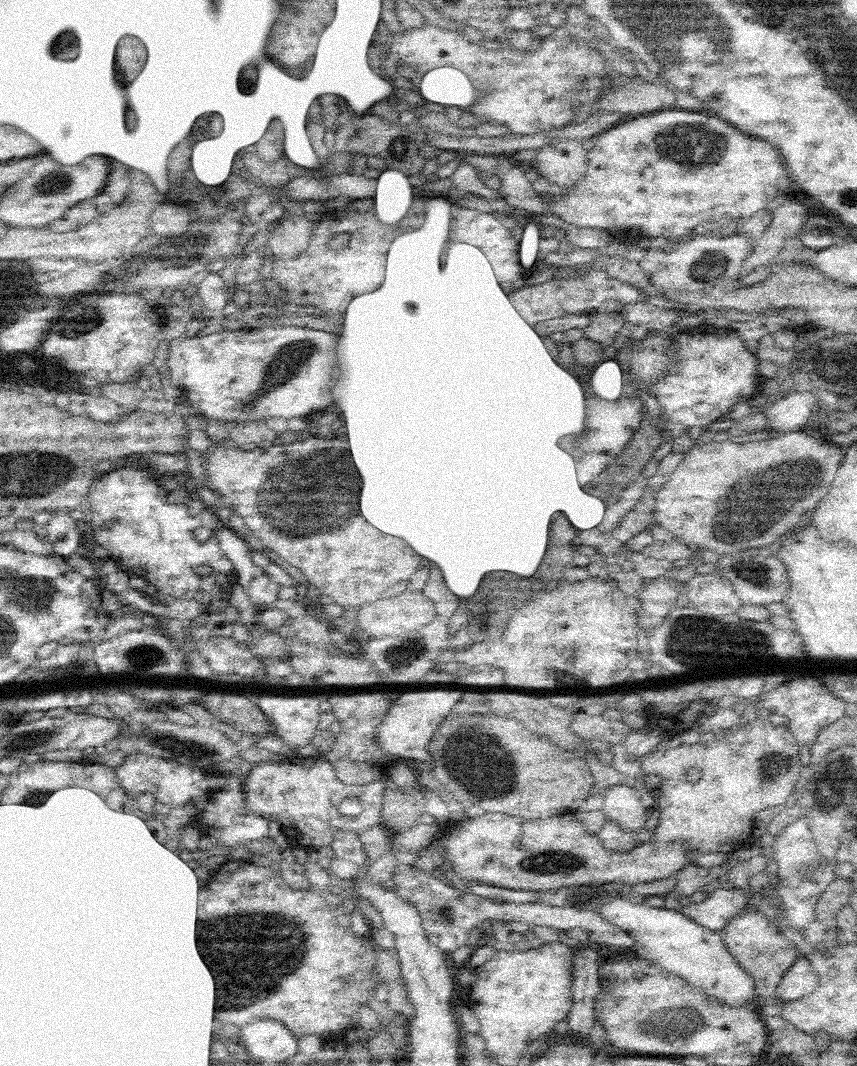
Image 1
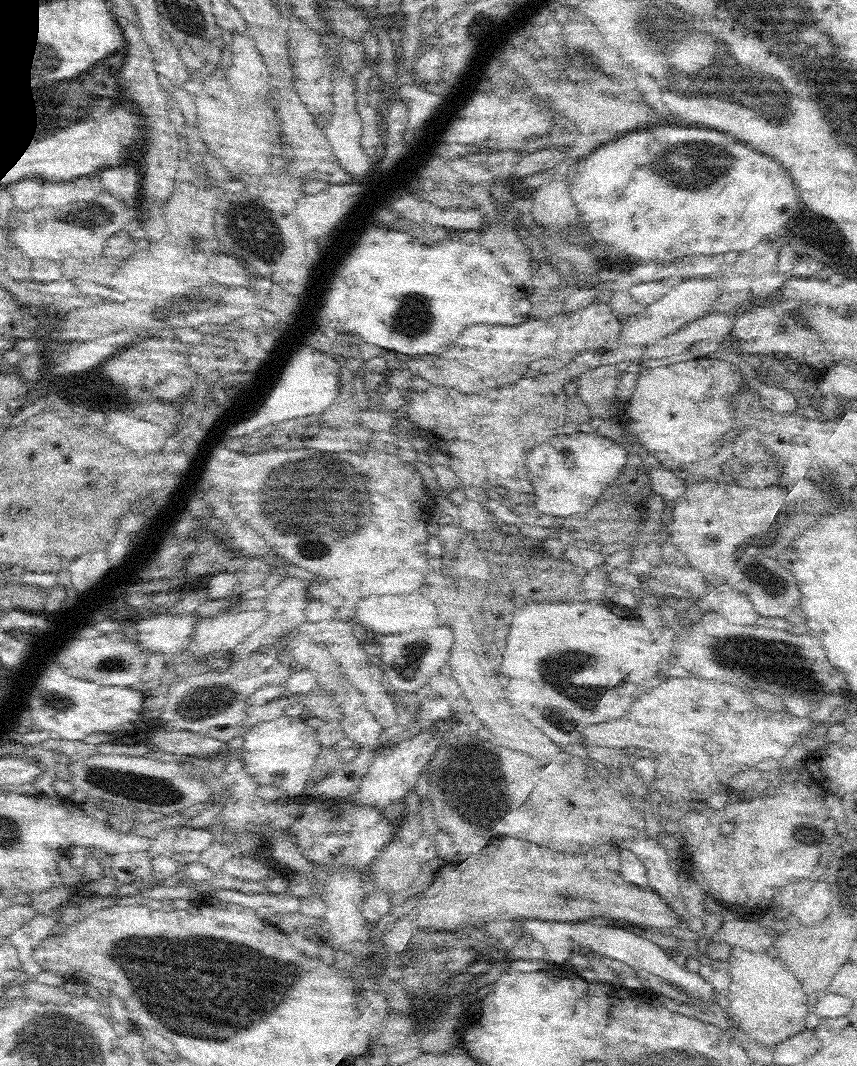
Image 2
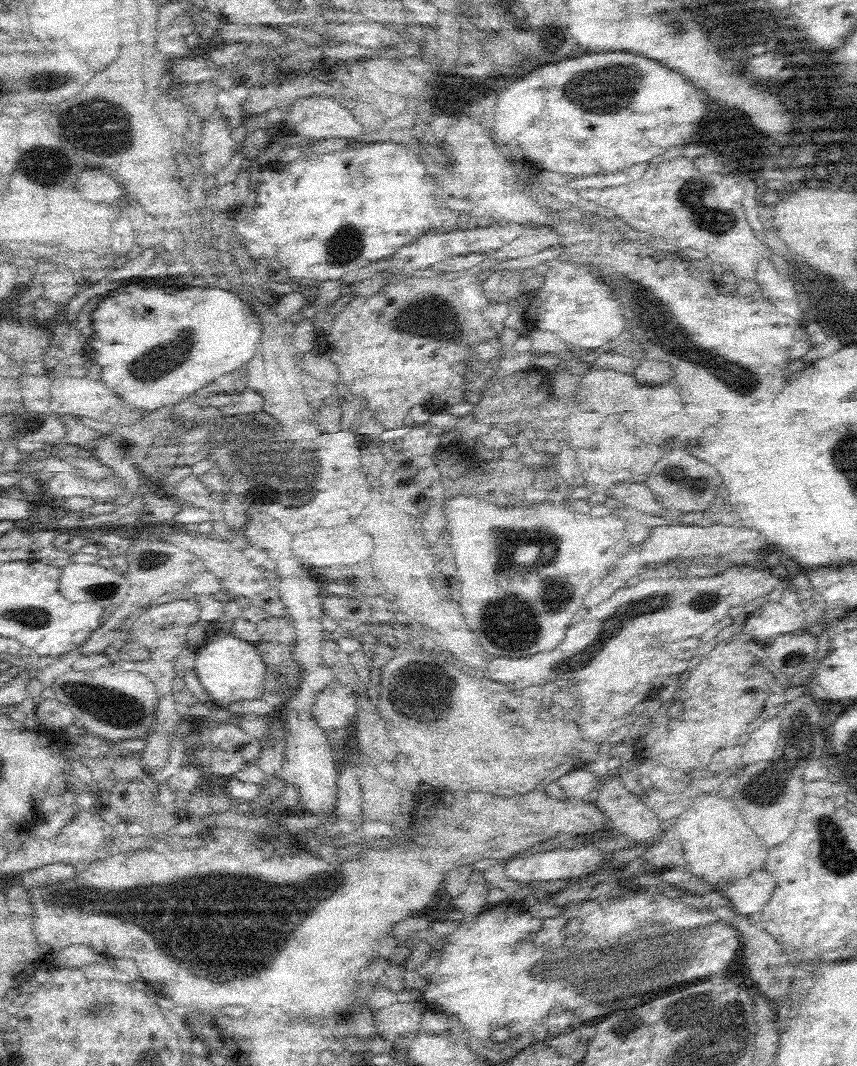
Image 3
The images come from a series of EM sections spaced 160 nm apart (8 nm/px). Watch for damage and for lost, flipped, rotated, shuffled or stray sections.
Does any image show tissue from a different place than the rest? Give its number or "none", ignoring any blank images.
none

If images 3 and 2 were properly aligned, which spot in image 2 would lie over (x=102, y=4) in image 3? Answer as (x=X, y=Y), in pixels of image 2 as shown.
(x=257, y=113)

